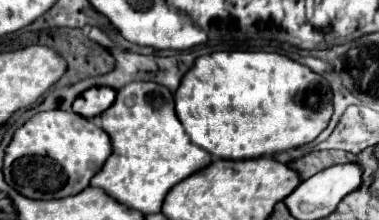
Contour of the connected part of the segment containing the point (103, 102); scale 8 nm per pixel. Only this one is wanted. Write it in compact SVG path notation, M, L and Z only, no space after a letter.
M90 88L84 94L80 94L72 106L74 112L86 116L86 118L94 118L100 116L106 108L110 108L116 100L116 92L110 88Z

